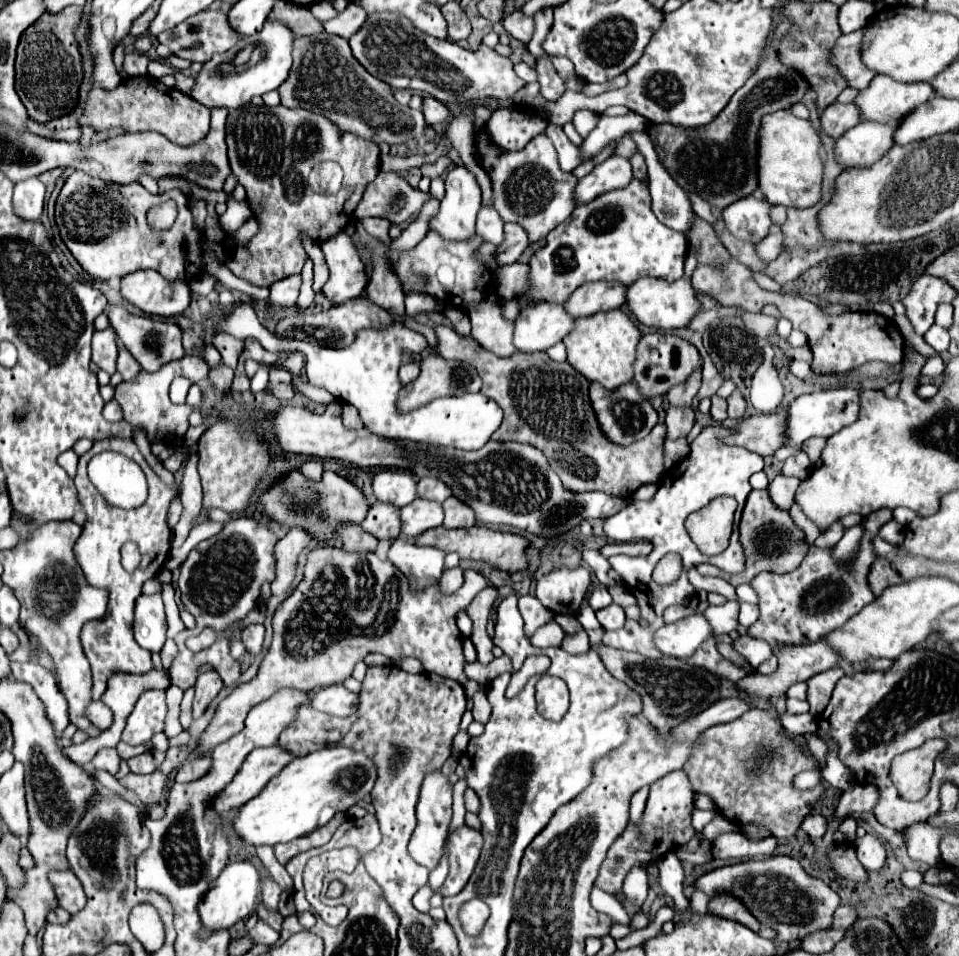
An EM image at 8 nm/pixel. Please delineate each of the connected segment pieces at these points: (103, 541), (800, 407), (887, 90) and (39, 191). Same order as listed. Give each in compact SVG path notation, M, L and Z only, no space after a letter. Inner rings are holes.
M123 437L95 441L91 451L87 451L83 457L79 457L79 471L75 477L75 487L77 487L79 503L81 503L83 511L87 513L87 521L83 525L83 533L79 535L79 539L73 547L73 553L75 553L75 559L85 575L85 581L109 591L105 617L93 619L93 621L85 623L81 629L81 643L83 643L85 655L87 655L91 669L93 669L93 699L97 701L103 695L103 691L107 687L107 679L113 673L147 673L153 669L151 653L141 649L133 637L133 629L131 629L133 627L133 607L135 607L135 599L141 595L143 583L147 579L153 579L163 569L163 565L167 561L169 547L171 547L171 529L169 529L165 517L167 517L167 509L171 505L171 499L175 497L175 493L179 489L173 489L167 483L163 483L157 477L157 473L149 467L149 463L143 459L137 445L133 441L123 439ZM101 451L117 451L117 453L133 459L143 469L147 483L149 483L149 497L141 507L131 509L131 511L123 511L119 507L113 507L93 487L93 483L87 477L87 463L91 461L93 455L97 455ZM127 541L137 543L141 557L143 557L135 573L127 573L121 565L119 551Z
M827 389L809 395L797 397L787 407L787 423L785 423L785 443L801 445L811 437L831 437L843 427L851 425L859 417L859 391L857 389Z
M877 75L871 79L869 87L859 91L853 103L859 107L863 121L899 123L933 95L929 83L899 83L887 75Z
M37 177L19 181L13 193L15 215L25 221L37 221L43 213L43 197L45 197L45 185Z

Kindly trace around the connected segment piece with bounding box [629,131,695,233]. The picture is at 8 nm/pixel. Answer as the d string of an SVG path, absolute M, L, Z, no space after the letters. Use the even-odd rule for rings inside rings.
M631 131L629 137L635 141L637 149L643 153L643 157L647 161L649 193L651 193L653 213L667 227L689 233L689 229L695 221L695 213L693 213L693 207L691 207L687 193L671 179L671 175L667 175L667 171L657 161L657 153L653 149L649 135Z

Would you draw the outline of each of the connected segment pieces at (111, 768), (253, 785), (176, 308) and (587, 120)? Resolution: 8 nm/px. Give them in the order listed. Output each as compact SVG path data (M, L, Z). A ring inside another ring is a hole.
M105 747L105 749L99 749L97 751L97 755L93 757L93 767L95 769L103 769L103 771L109 771L111 775L115 775L117 771L119 771L119 763L121 763L121 757L117 755L117 751L115 749L109 749L109 747Z
M279 745L253 749L237 775L231 779L229 787L221 791L221 797L213 799L213 803L217 803L217 811L225 813L229 809L241 807L243 803L253 799L253 795L259 795L267 781L277 775L291 759L293 755L289 755L289 751Z
M135 271L121 279L121 295L147 315L171 317L189 307L191 289L185 281L167 281L157 271Z
M577 111L573 117L573 127L575 131L585 139L585 135L589 135L589 131L593 131L597 125L597 113L593 111Z

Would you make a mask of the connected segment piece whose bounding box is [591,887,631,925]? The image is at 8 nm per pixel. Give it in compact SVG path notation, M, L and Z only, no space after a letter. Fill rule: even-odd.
M593 889L591 893L591 905L597 909L597 911L603 911L605 915L609 915L613 919L613 923L619 923L619 925L629 925L629 917L623 909L623 905L617 901L615 895L609 895L601 889Z

